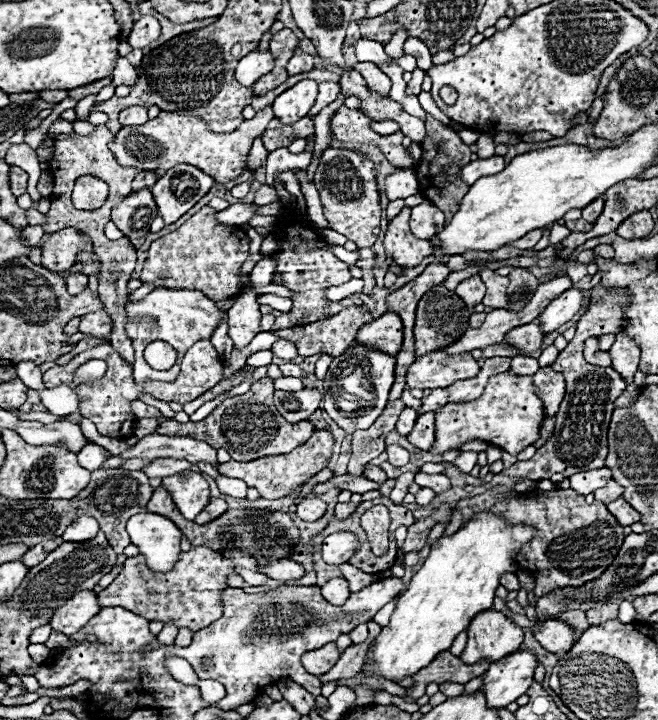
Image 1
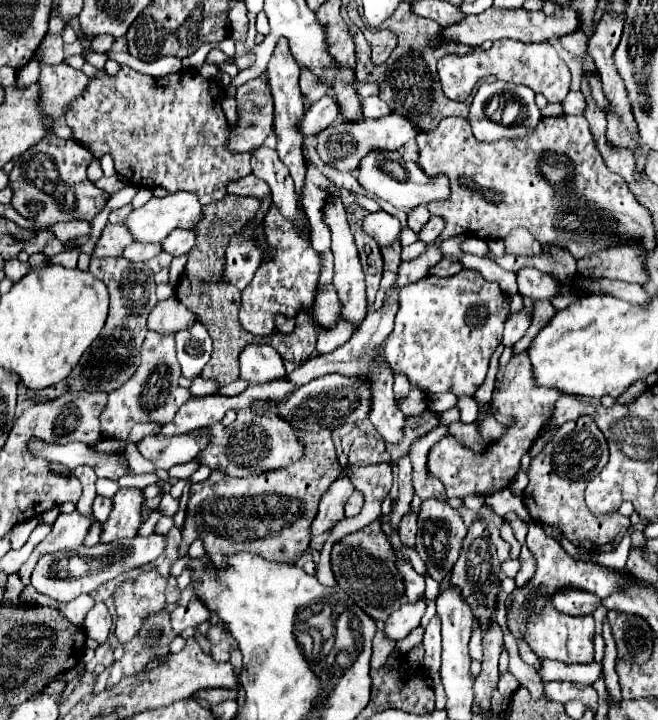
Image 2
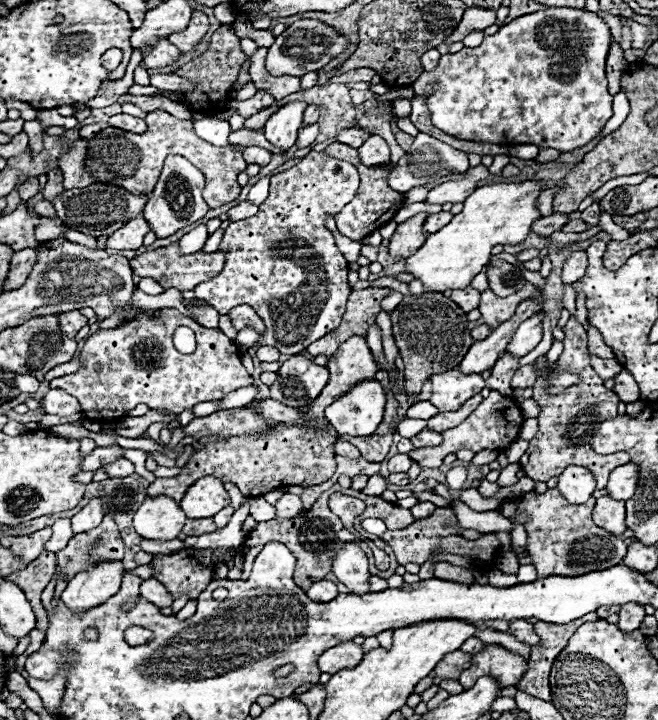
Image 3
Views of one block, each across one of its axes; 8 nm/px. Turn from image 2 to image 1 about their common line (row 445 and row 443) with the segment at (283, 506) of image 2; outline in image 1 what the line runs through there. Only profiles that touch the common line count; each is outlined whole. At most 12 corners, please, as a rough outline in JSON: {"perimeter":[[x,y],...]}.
{"perimeter":[[328,430],[288,454],[230,460],[220,474],[242,478],[264,498],[288,496],[326,468]]}

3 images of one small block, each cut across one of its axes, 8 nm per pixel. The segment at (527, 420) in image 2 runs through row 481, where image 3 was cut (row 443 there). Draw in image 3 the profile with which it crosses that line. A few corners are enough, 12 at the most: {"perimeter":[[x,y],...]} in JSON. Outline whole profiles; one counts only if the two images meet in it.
{"perimeter":[[492,390],[438,446],[408,456],[426,468],[462,448],[504,450],[524,416],[514,398]]}

